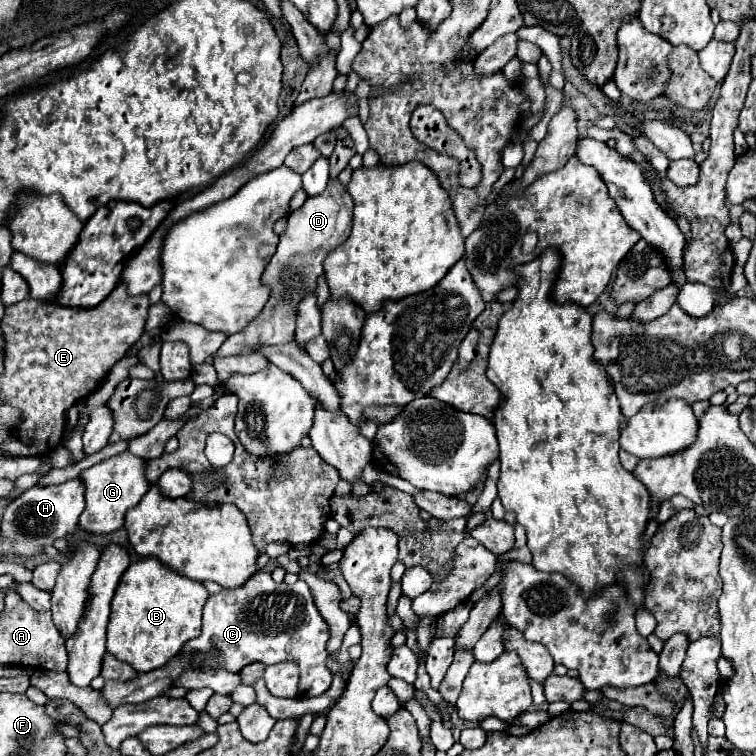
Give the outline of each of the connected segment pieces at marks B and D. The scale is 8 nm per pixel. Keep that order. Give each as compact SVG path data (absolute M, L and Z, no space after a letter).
M157 559L133 561L123 573L111 601L107 651L127 661L137 673L167 665L191 637L201 635L201 609L207 597L209 593L203 583L171 571Z
M330 180L325 193L317 197L309 197L301 209L293 211L287 219L287 227L281 233L277 253L263 273L263 283L269 285L271 297L261 311L261 315L251 321L241 333L235 333L225 339L214 357L229 357L229 355L247 355L261 345L279 345L289 343L295 333L297 305L317 287L317 277L323 273L325 257L343 243L351 233L351 217L353 217L353 199L347 193L345 185L338 180Z

